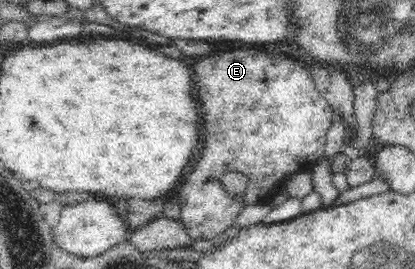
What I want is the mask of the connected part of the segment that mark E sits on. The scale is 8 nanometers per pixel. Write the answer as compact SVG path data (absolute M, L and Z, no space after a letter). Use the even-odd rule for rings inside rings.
M236 49L216 51L201 57L191 67L199 98L200 161L196 169L183 181L178 199L180 200L180 222L192 238L212 239L232 227L245 205L260 204L270 199L271 189L280 181L296 172L310 170L317 159L324 156L326 133L332 125L336 109L320 95L311 72L298 60L283 54L264 53L258 49ZM230 171L248 177L245 193L236 199L230 197L220 182L220 177Z

